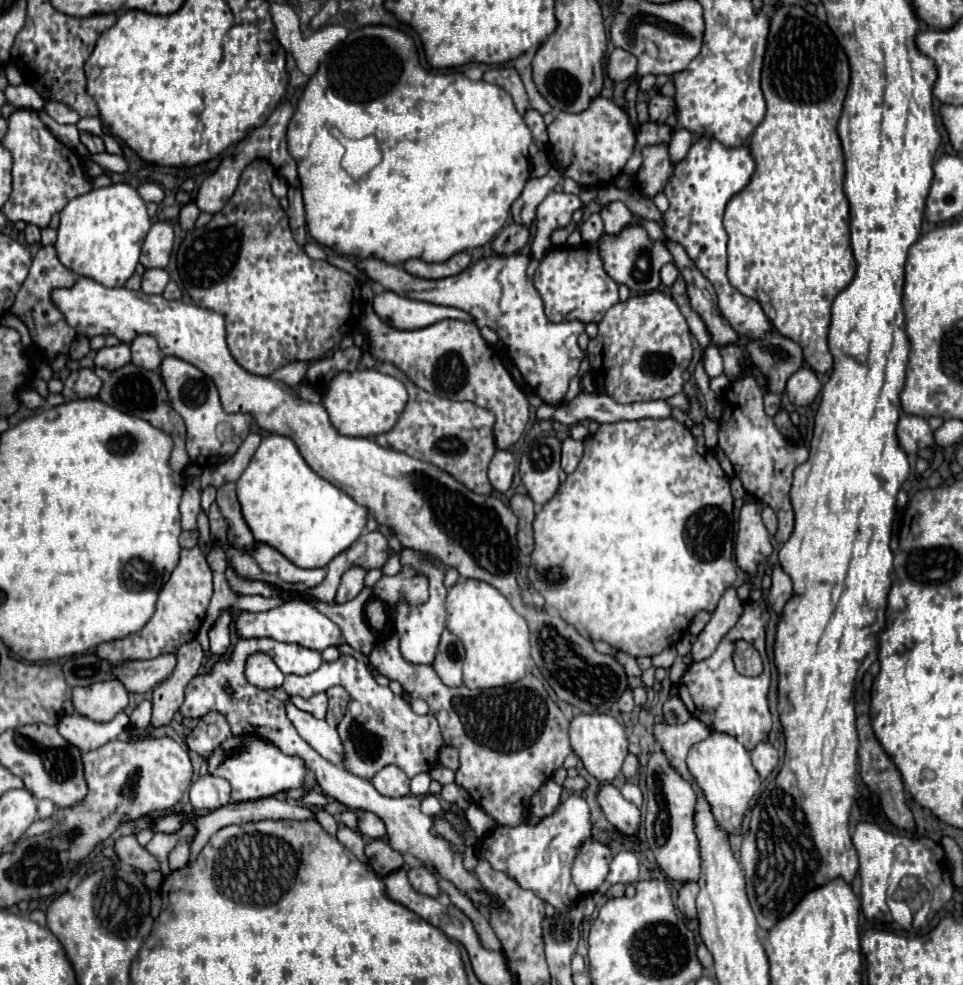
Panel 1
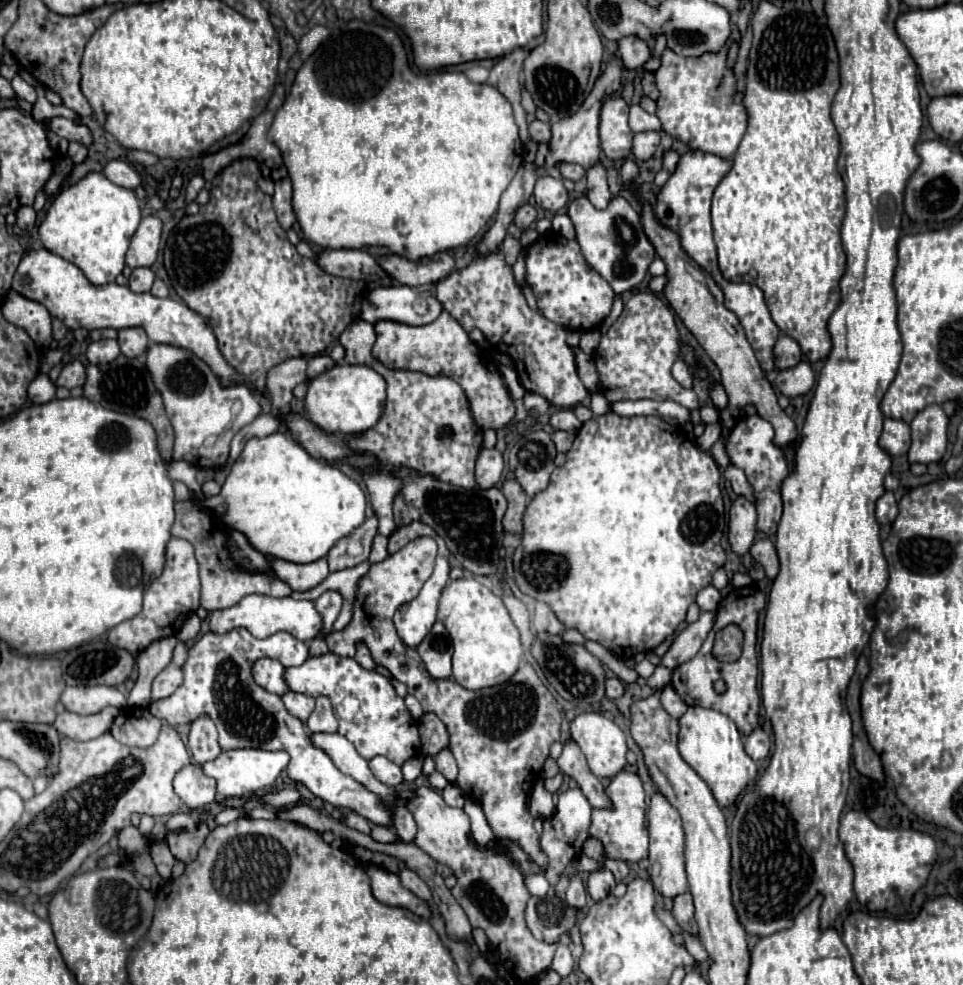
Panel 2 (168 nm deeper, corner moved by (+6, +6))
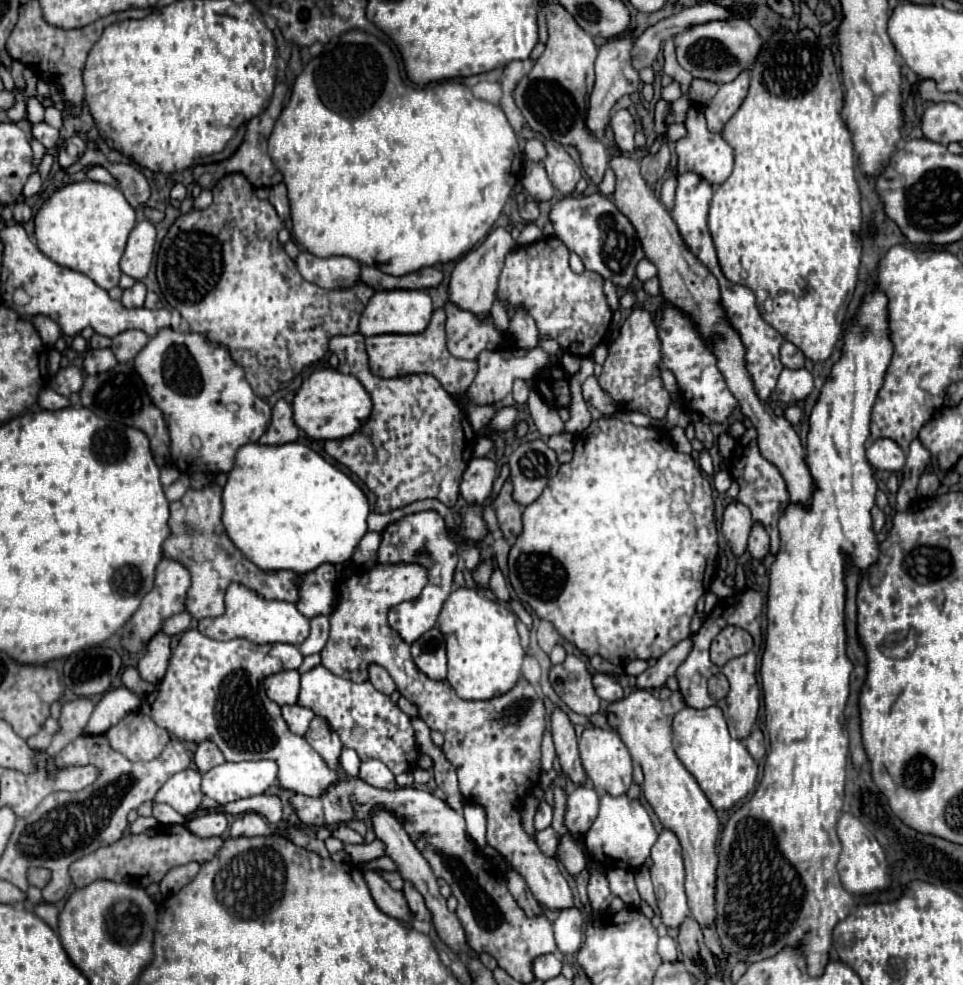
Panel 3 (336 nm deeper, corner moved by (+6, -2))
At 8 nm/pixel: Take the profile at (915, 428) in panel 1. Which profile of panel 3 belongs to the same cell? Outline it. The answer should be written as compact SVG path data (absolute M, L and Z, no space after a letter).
M878 439L866 449L866 459L872 469L900 471L906 463L904 451L892 439Z

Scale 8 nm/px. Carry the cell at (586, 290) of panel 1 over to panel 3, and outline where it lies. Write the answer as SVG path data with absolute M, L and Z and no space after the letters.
M542 237L530 245L516 247L504 259L496 299L506 301L508 315L512 315L516 307L524 307L536 321L540 337L558 341L562 351L588 357L606 335L612 311L602 291L604 279L594 271L574 273L568 259L568 247L556 237Z

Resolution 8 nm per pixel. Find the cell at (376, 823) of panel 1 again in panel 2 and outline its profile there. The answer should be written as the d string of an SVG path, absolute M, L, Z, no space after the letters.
M350 811L350 813L344 815L344 823L346 823L348 827L360 831L360 833L366 833L366 835L370 833L370 823L368 823L362 815L358 815L358 813L354 813L354 811Z

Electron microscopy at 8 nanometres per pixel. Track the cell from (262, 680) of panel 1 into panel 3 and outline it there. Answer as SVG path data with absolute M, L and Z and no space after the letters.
M280 671L270 675L264 683L268 697L276 705L294 705L298 701L300 691L300 673L298 671Z

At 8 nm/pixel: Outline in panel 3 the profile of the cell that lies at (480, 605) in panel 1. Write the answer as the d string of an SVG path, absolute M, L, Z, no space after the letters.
M460 587L450 593L438 627L446 639L448 683L466 701L480 701L510 691L520 679L524 651L516 631L516 617L504 603L482 599L474 589Z

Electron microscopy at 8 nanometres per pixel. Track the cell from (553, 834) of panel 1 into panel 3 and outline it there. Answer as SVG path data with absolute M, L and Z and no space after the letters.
M578 785L568 795L568 811L564 815L564 823L574 839L586 835L590 825L598 815L598 793L590 785Z

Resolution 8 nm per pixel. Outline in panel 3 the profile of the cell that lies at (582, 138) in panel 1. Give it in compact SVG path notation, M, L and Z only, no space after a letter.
M620 109L614 113L610 119L612 131L614 131L614 141L620 147L622 153L634 153L634 133L636 133L636 123L632 115L626 109Z

